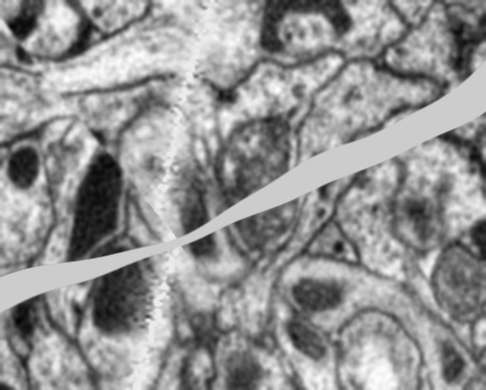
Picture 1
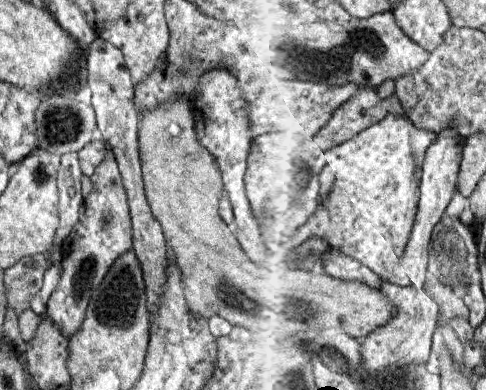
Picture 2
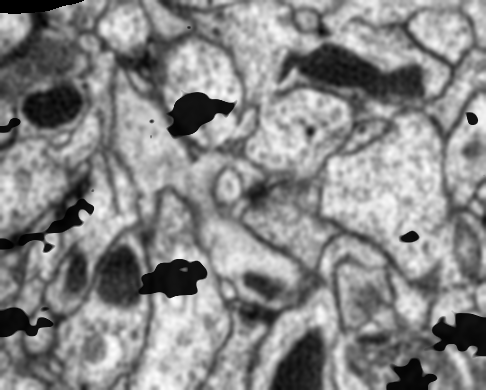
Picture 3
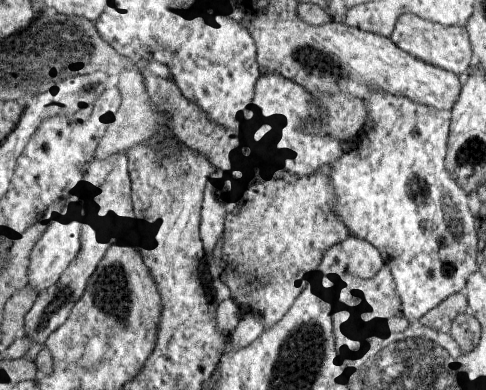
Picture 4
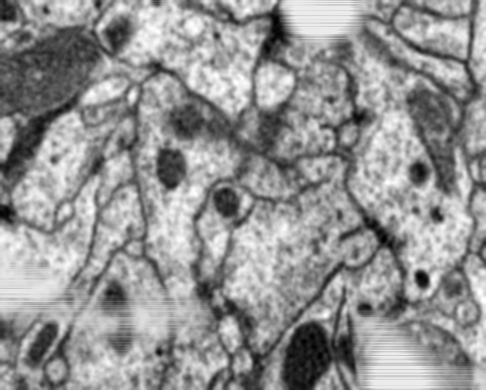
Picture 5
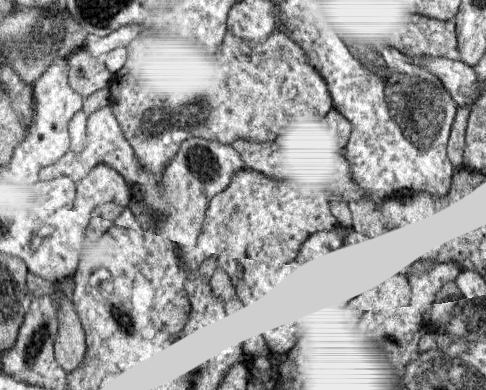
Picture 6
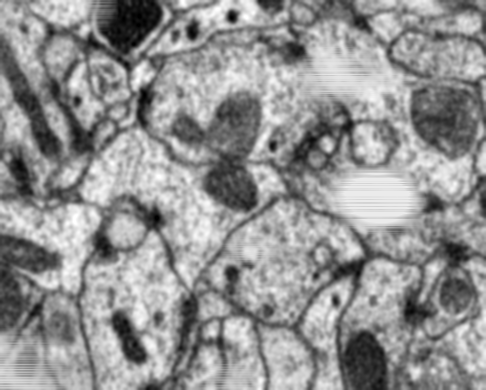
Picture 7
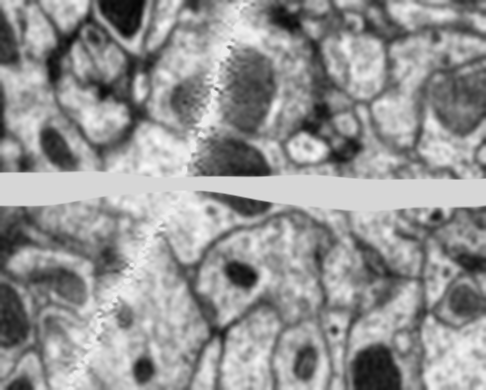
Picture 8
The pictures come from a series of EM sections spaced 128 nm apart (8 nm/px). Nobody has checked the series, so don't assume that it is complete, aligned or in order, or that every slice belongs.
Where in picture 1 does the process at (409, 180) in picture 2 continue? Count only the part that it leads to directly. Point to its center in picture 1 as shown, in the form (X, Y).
(365, 215)

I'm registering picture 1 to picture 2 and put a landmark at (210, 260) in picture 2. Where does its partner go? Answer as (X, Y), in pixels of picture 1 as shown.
(193, 216)

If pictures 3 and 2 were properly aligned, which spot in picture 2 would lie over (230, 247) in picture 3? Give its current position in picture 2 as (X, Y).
(229, 276)

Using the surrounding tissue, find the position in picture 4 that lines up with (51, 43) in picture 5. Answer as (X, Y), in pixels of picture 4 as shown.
(49, 30)

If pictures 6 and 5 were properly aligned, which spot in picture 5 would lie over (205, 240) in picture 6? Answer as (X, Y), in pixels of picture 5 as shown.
(228, 270)

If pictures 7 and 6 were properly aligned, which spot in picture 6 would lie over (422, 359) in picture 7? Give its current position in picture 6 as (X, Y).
(444, 376)

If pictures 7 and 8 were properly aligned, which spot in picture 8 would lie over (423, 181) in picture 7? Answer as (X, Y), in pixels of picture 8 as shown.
(426, 167)

